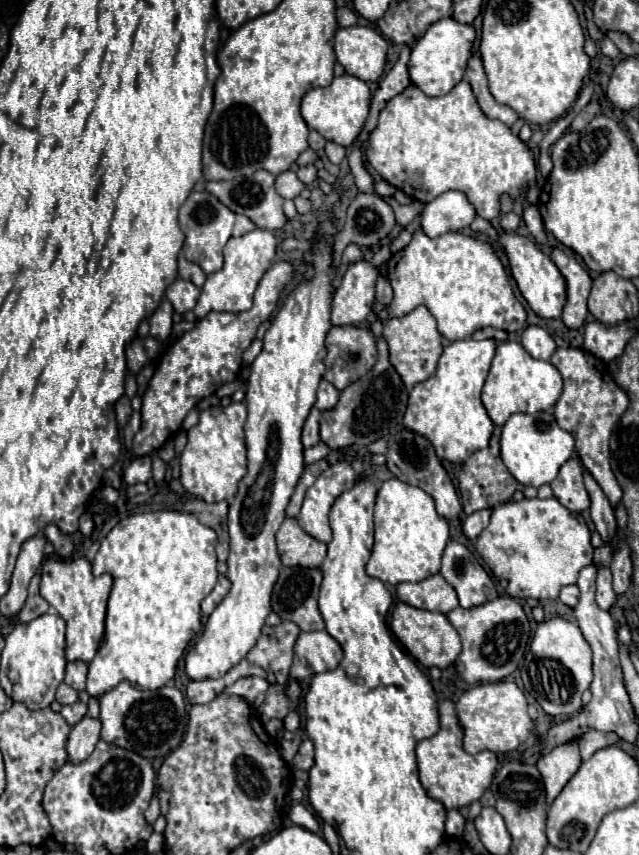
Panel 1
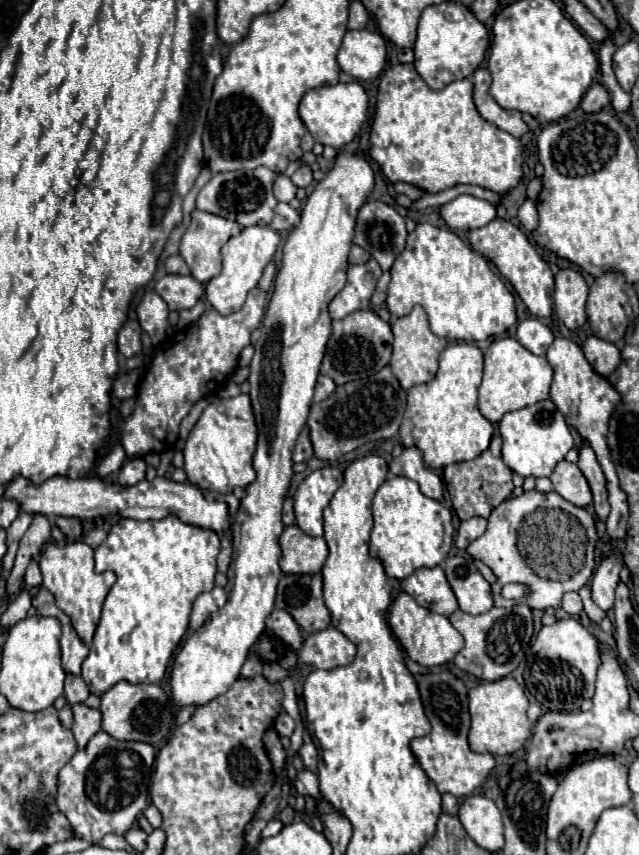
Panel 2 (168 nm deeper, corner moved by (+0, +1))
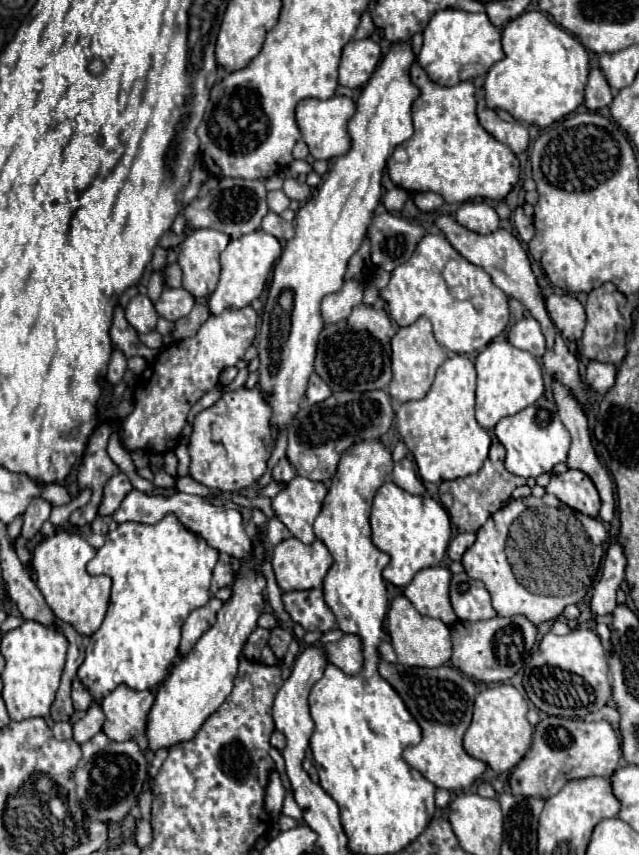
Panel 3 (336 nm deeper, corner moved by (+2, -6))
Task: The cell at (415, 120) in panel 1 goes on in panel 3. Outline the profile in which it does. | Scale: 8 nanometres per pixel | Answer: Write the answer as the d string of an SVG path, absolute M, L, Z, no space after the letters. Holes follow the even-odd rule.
M414 62L410 68L412 84L420 90L420 96L412 104L412 120L414 120L414 134L406 142L394 148L392 156L386 162L386 170L390 180L404 190L410 192L434 192L444 198L448 204L460 204L476 198L484 200L504 200L510 190L516 186L520 178L520 162L516 154L494 136L490 136L476 118L476 98L474 98L474 84L470 80L460 82L452 88L438 86L428 80L424 70Z

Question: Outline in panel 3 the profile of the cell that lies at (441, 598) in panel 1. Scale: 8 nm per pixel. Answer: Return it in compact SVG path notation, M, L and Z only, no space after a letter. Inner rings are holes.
M442 566L420 570L412 582L404 588L404 596L414 604L414 608L430 618L438 618L452 626L458 616L448 598L448 584L452 572Z

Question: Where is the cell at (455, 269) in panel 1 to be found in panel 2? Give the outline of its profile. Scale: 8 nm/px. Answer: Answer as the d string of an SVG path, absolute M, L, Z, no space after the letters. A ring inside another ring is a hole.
M418 223L408 235L406 249L390 267L390 277L386 295L388 311L396 317L404 317L414 305L422 305L430 317L430 329L438 337L474 343L500 335L516 323L514 295L490 269L490 263L482 255L476 255L470 245L450 229Z

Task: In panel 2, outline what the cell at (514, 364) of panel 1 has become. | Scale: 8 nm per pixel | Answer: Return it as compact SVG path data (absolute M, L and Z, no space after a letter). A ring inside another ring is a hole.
M512 337L496 339L484 351L484 379L480 385L480 399L478 399L480 413L488 421L498 423L502 415L508 411L516 411L534 405L538 401L544 401L550 393L550 383L552 383L552 369L546 357L530 353Z

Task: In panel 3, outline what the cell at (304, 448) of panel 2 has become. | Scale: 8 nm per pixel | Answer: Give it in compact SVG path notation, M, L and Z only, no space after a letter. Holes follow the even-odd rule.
M286 456L280 458L278 464L276 464L274 470L272 470L272 478L274 478L274 480L282 480L282 482L290 482L296 474L298 474L298 472L294 470L294 466L290 464L290 460L288 460Z

